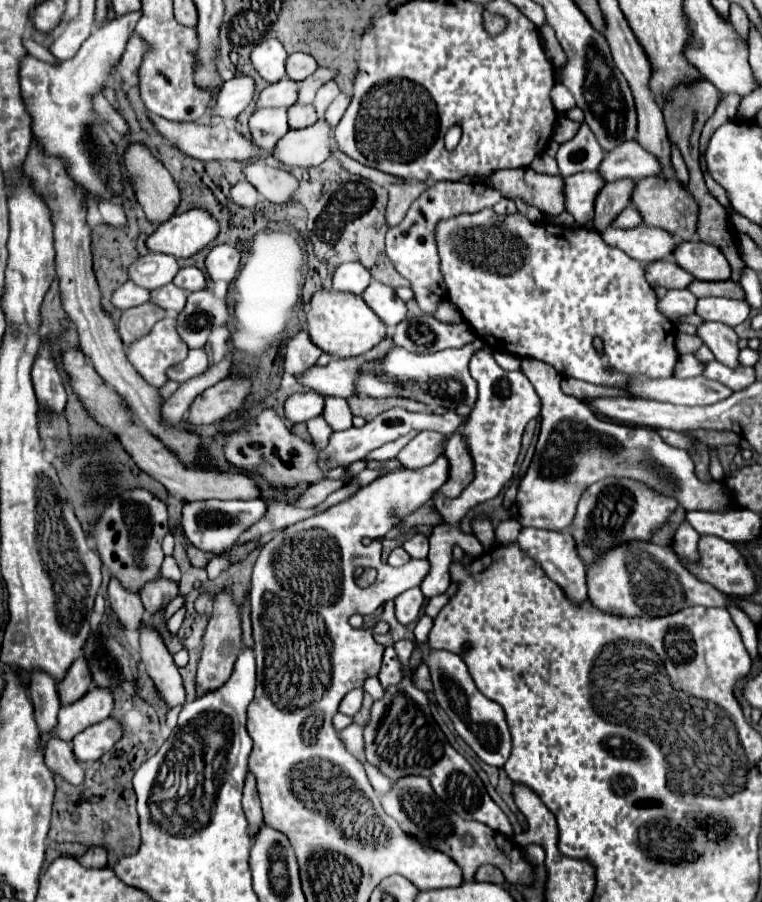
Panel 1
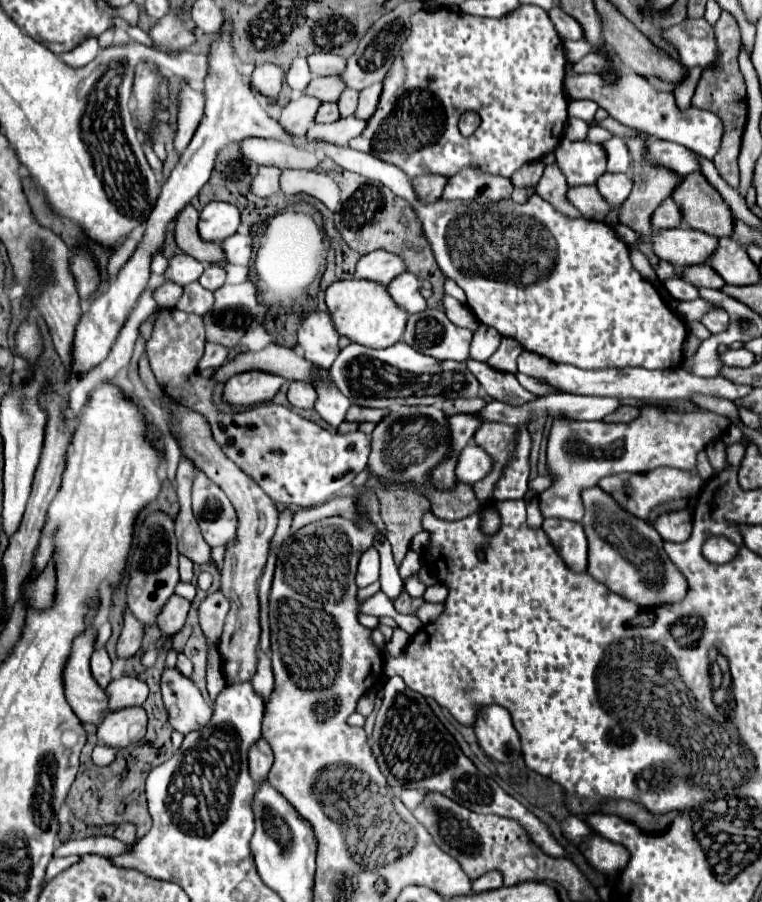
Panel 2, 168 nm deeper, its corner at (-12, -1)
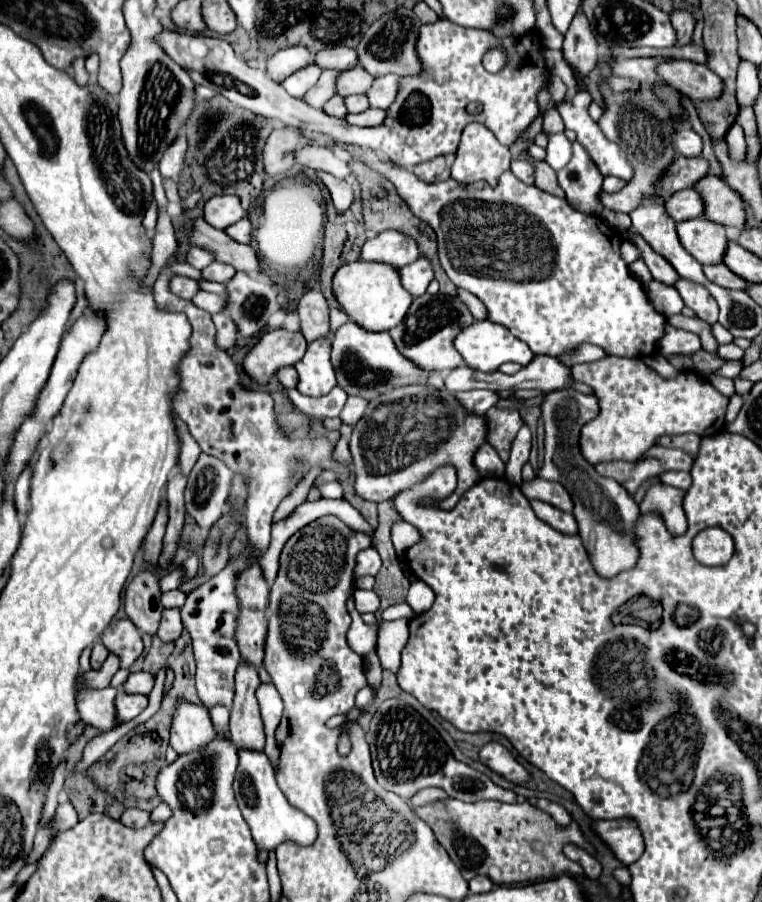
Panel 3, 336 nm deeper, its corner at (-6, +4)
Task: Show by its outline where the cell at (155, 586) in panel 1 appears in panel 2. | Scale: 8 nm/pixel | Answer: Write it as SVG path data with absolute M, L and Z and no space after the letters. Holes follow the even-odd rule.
M172 595L168 605L164 605L162 613L158 615L158 627L164 635L176 635L184 623L186 623L186 615L190 609L190 601L178 595Z

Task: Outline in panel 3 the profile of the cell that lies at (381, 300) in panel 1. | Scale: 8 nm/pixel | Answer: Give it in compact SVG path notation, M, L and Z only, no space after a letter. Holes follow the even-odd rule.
M418 258L414 264L408 264L398 270L400 272L400 282L404 284L404 290L412 296L422 296L434 278L434 272L430 268L430 262L426 258Z

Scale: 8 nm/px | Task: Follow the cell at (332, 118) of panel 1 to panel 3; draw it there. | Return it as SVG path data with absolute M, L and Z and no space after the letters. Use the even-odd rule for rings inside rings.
M380 76L372 82L372 88L368 88L366 92L366 98L370 102L370 108L382 108L386 110L392 100L396 98L396 92L398 92L398 76Z

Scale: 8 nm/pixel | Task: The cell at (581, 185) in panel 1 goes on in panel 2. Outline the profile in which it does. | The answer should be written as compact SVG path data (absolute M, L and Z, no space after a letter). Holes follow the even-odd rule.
M604 173L598 179L596 187L602 193L602 197L606 197L606 201L610 201L610 205L612 205L612 213L604 221L608 225L616 225L618 209L628 199L628 195L632 191L632 179L628 183L628 175L622 175L622 173L614 173L614 175L612 173Z

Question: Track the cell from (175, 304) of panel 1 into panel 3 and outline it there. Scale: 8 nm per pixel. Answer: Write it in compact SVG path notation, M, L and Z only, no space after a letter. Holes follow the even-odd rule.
M200 290L200 292L192 298L192 302L194 302L198 308L202 308L202 310L206 310L206 312L210 312L210 314L216 314L216 312L220 312L220 310L224 308L224 298L222 298L222 296L212 294L212 292L204 292L204 290Z

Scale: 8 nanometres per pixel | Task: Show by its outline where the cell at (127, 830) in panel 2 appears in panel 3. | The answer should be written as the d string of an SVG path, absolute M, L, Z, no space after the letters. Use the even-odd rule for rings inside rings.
M132 808L120 816L120 822L124 822L128 828L144 828L150 822L148 816L150 816L150 812L142 812L138 808Z

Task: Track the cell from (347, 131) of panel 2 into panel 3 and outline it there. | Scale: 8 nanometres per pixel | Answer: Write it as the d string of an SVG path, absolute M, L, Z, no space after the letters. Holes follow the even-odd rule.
M368 108L366 112L360 114L346 114L344 120L352 126L378 126L384 120L384 110L376 110L376 108Z

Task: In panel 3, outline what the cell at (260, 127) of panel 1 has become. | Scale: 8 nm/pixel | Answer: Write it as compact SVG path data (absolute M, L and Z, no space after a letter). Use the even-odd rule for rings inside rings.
M324 70L320 80L304 94L304 102L308 102L308 106L312 108L322 108L322 104L336 94L334 90L334 78L338 76L338 70Z

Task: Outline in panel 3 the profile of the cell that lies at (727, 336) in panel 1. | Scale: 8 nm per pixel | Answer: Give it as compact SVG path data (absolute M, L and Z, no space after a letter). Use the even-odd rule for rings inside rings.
M680 278L676 282L676 290L680 292L684 304L688 308L692 308L700 320L704 320L708 324L714 324L718 320L718 304L704 286Z

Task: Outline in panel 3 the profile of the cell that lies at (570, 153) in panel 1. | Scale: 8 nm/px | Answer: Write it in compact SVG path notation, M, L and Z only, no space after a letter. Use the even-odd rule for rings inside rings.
M572 142L572 158L556 174L572 208L594 216L602 212L602 206L598 204L602 174L596 168L594 160L588 156L588 150L580 142Z

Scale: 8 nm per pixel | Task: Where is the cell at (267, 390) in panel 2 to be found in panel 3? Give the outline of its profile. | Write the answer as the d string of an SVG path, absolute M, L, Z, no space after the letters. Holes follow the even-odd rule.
M286 330L266 332L260 342L244 356L244 372L256 384L268 384L282 366L294 366L306 352L304 336Z

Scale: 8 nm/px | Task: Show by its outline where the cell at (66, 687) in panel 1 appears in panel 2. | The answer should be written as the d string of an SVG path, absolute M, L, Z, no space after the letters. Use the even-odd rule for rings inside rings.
M96 649L92 653L92 673L94 673L94 679L102 685L102 687L108 687L110 681L112 681L112 675L110 675L110 669L112 669L112 661L106 653L106 649Z

